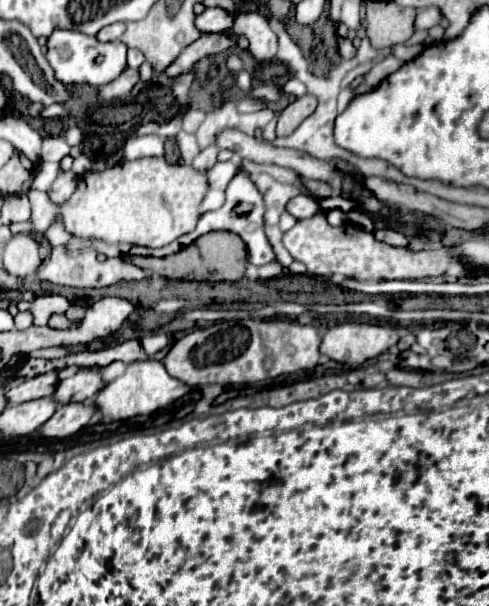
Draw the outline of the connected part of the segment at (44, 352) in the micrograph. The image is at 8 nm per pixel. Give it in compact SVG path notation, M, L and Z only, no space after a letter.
M46 347L46 349L36 349L34 353L30 353L30 357L42 357L42 359L56 359L56 357L64 357L68 351L64 347Z

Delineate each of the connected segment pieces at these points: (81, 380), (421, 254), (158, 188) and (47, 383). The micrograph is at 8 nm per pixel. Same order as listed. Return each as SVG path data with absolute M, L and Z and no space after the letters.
M80 369L74 377L68 377L60 381L56 393L52 395L58 403L66 405L70 401L88 401L92 399L100 389L104 389L104 379L98 369Z
M316 213L308 219L298 219L296 225L282 233L282 243L288 253L306 265L308 275L332 275L340 273L346 277L356 277L362 281L382 281L382 279L422 279L432 275L444 275L454 257L448 249L440 251L418 251L412 253L406 247L390 247L374 239L372 233L358 229L352 223L332 227L326 215Z
M140 157L134 161L122 161L122 165L114 165L104 169L102 173L88 171L78 177L76 191L64 203L52 203L48 193L30 191L28 199L32 205L30 225L36 233L46 233L46 229L56 223L56 217L62 219L64 229L78 239L96 239L110 245L142 245L142 247L164 247L178 239L184 233L190 233L198 221L198 205L208 191L208 181L202 173L198 173L190 165L170 165L164 157Z
M50 371L32 379L18 379L6 391L6 399L10 403L24 403L40 397L48 397L54 393L58 385L58 371Z

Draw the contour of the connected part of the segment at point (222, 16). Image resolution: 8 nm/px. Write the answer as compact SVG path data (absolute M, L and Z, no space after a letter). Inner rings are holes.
M204 9L194 19L194 25L200 33L222 33L230 29L232 23L234 23L234 15L224 9Z

